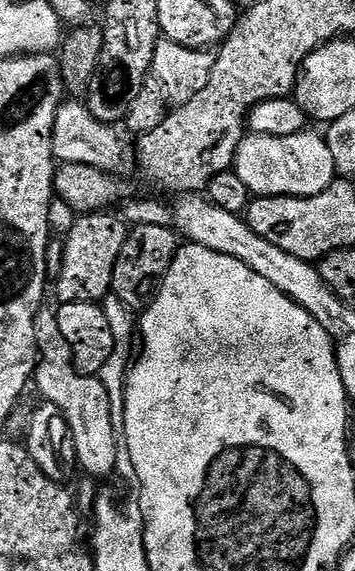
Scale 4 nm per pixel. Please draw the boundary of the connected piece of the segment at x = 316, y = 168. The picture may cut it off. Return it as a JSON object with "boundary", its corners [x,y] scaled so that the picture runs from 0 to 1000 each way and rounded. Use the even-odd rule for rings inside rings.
{"boundary":[[[879,229],[837,236],[758,240],[730,235],[687,238],[662,268],[659,298],[715,343],[890,345],[946,315],[938,264],[927,264],[918,238]]]}

